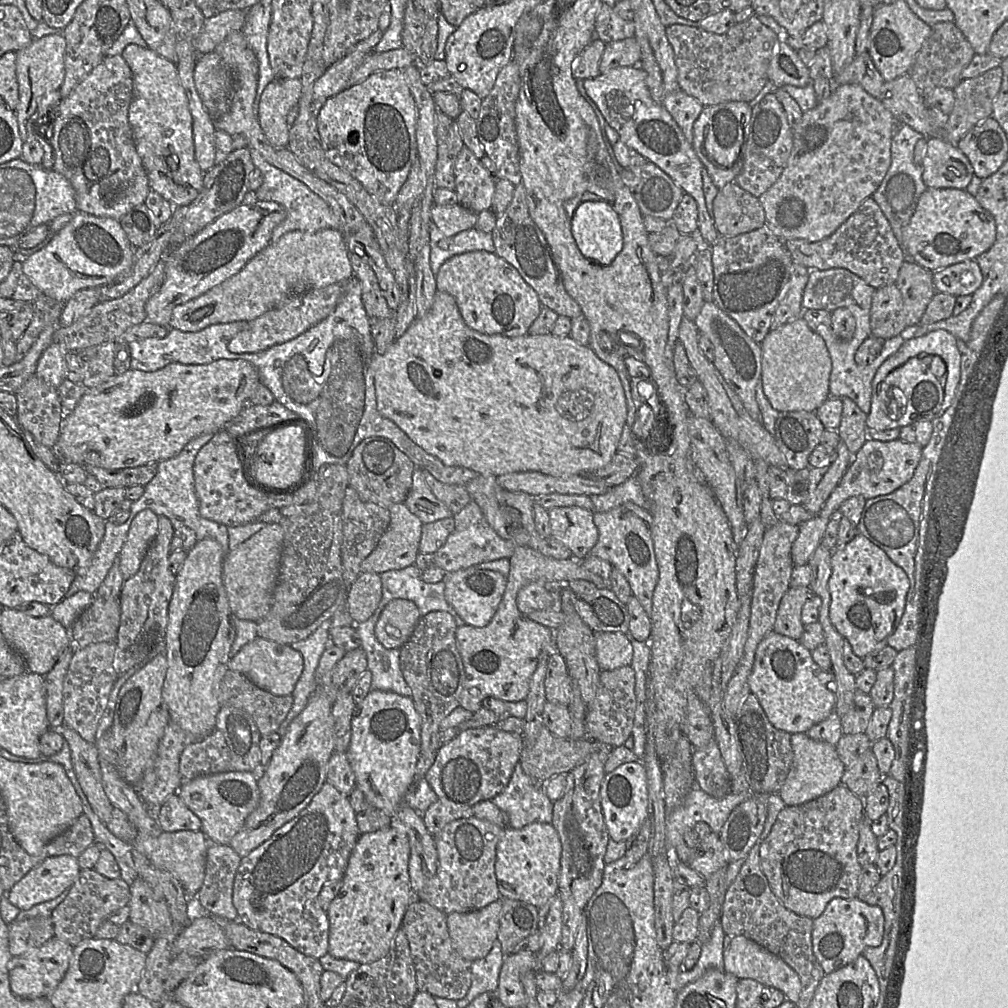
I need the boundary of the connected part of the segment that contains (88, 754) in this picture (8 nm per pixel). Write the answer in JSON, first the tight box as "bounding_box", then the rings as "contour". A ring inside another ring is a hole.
{"bounding_box":[52,725,115,823],"contour":[[[65,725],[52,729],[59,732],[69,745],[76,780],[93,812],[105,823],[115,807],[103,788],[100,756],[95,742],[85,741]]]}

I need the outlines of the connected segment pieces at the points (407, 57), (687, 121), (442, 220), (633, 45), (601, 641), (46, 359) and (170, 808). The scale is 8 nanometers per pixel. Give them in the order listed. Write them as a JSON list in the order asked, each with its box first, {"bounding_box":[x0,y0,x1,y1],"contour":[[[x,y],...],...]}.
[{"bounding_box":[347,48,414,87],"contour":[[[400,48],[386,52],[372,52],[356,69],[348,81],[347,87],[364,81],[371,74],[392,69],[405,70],[414,63],[414,56],[406,49]]]},{"bounding_box":[662,88,704,142],"contour":[[[680,88],[668,94],[662,104],[679,125],[686,139],[692,142],[693,125],[704,106]]]},{"bounding_box":[431,204,477,237],"contour":[[[459,204],[450,206],[434,205],[431,209],[431,223],[446,237],[474,228],[477,218],[477,212]]]},{"bounding_box":[599,37,640,73],"contour":[[[635,37],[607,44],[599,65],[600,73],[618,67],[636,66],[640,61],[640,55],[640,47]]]},{"bounding_box":[594,632,633,670],"contour":[[[597,632],[594,637],[600,670],[614,670],[631,664],[633,648],[625,633]]]},{"bounding_box":[34,342,68,387],"contour":[[[51,342],[40,356],[34,374],[47,384],[58,387],[65,379],[68,352],[63,346]]]},{"bounding_box":[157,794,201,832],"contour":[[[177,794],[171,795],[158,808],[157,821],[163,832],[201,831],[201,820]]]}]

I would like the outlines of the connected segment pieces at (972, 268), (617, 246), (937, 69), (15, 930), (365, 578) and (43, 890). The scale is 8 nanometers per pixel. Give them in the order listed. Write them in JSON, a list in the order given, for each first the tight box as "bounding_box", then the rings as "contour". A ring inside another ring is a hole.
[{"bounding_box":[933,260,983,296],"contour":[[[966,260],[933,273],[936,292],[954,296],[972,295],[982,284],[983,275],[976,260]]]},{"bounding_box":[571,200,623,264],"contour":[[[597,200],[581,203],[573,215],[571,230],[582,255],[597,264],[610,264],[623,248],[623,232],[619,215],[607,201]]]},{"bounding_box":[908,21,975,91],"contour":[[[953,21],[939,22],[932,26],[931,33],[908,75],[920,91],[933,88],[954,89],[963,81],[961,73],[975,55],[973,47]]]},{"bounding_box":[9,916,54,957],"contour":[[[51,916],[14,921],[9,925],[9,948],[13,957],[19,957],[39,948],[54,938]]]},{"bounding_box":[346,573,383,624],"contour":[[[361,573],[348,590],[346,607],[355,623],[360,624],[372,616],[383,594],[380,574]]]},{"bounding_box":[7,857,80,911],"contour":[[[48,857],[7,891],[7,898],[21,911],[29,910],[69,890],[80,871],[77,857]]]}]

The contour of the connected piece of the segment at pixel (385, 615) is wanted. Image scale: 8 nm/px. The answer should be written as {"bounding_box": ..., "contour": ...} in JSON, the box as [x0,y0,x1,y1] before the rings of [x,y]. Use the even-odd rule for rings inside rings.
{"bounding_box":[376,599,420,649],"contour":[[[394,599],[383,609],[376,623],[376,638],[387,649],[400,649],[412,636],[420,618],[414,602]]]}

